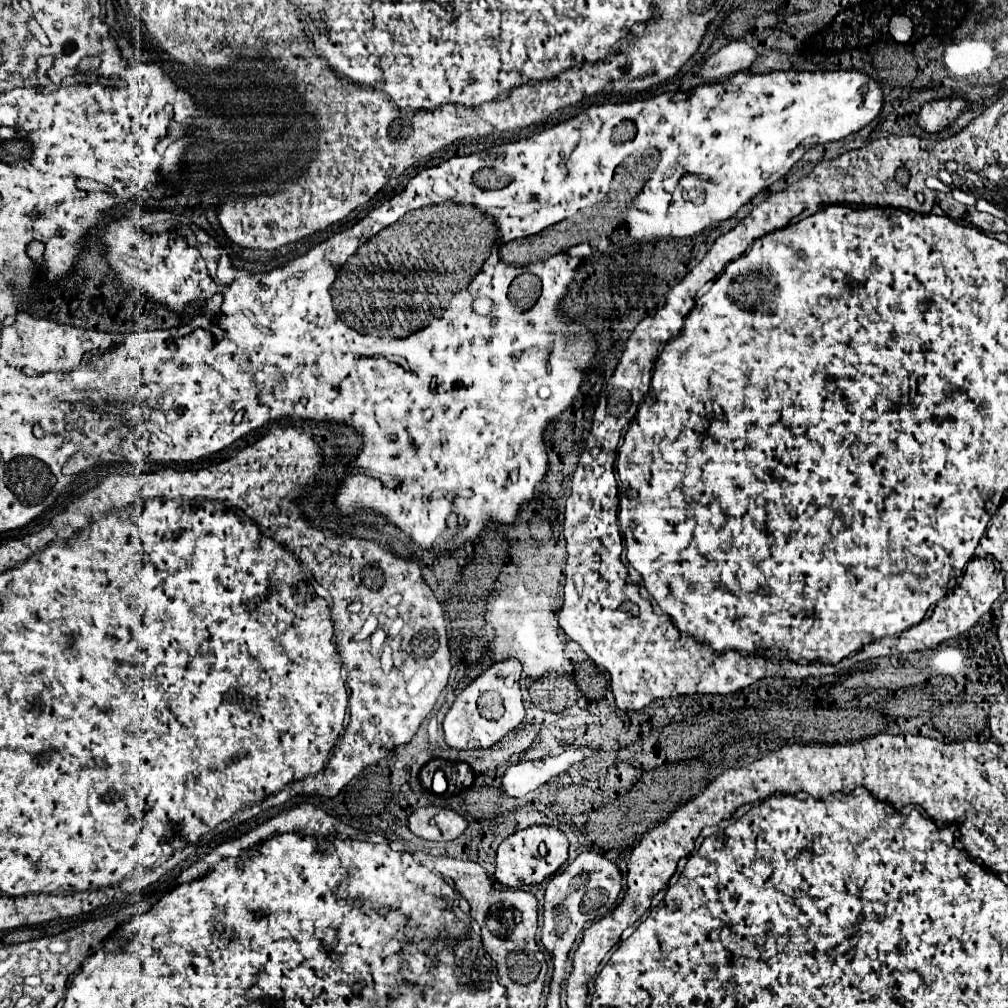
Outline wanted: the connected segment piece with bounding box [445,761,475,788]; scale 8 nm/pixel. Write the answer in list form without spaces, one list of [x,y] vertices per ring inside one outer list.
[[[445,761],[446,767],[452,767],[453,772],[458,771],[457,782],[464,788],[470,787],[474,783],[475,774],[471,767],[467,763],[455,763],[451,761]]]

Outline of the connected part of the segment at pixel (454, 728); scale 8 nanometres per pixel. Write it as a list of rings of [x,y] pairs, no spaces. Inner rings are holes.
[[[514,658],[492,664],[476,680],[472,680],[454,700],[452,708],[444,718],[446,744],[456,750],[476,750],[490,748],[502,740],[510,730],[514,730],[524,720],[524,706],[520,696],[520,672],[522,664]]]

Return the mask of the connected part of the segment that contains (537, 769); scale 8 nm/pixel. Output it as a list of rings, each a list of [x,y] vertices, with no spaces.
[[[570,748],[558,756],[546,756],[540,760],[532,760],[532,762],[520,762],[510,766],[504,774],[502,774],[502,790],[508,796],[520,798],[536,788],[540,788],[544,782],[548,782],[550,778],[566,772],[572,764],[582,762],[584,758],[596,754],[596,750],[590,748]]]

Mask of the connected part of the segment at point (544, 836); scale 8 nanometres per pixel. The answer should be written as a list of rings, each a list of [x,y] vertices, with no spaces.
[[[530,826],[510,834],[496,856],[496,880],[510,888],[540,884],[550,878],[568,860],[568,840],[562,830],[554,826]]]

